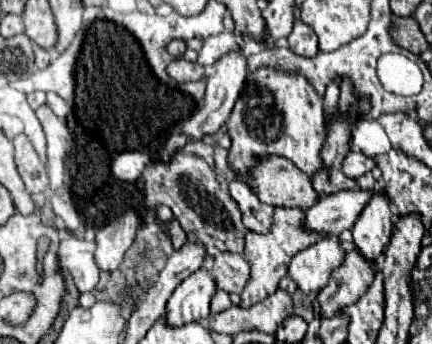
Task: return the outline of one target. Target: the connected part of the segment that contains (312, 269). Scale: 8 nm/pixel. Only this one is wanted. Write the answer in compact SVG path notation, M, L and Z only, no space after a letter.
M322 238L300 250L288 266L290 278L296 282L298 290L304 294L312 294L322 290L334 268L338 268L344 260L344 252L340 250L338 238Z

